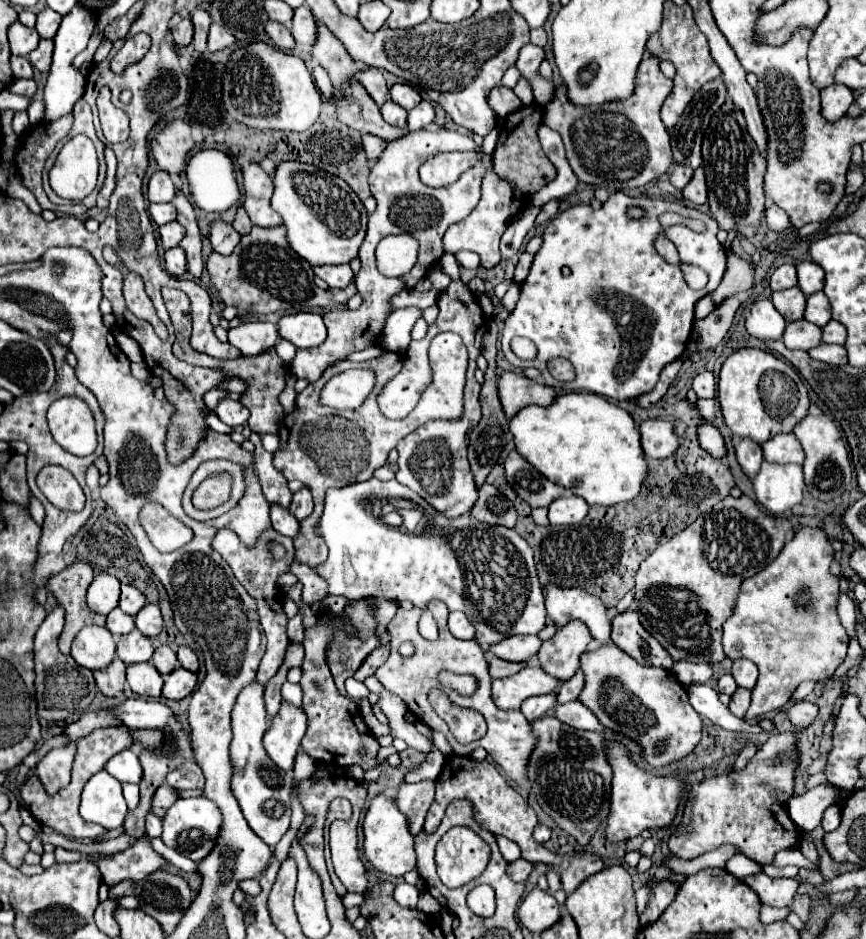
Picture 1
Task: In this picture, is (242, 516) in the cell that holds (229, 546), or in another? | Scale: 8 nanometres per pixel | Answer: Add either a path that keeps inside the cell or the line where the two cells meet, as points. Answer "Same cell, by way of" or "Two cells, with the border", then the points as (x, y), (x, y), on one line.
Two cells, with the border (221, 527), (230, 529), (235, 533), (236, 538), (239, 538), (248, 548), (255, 546), (256, 542), (262, 537), (262, 534), (272, 528)

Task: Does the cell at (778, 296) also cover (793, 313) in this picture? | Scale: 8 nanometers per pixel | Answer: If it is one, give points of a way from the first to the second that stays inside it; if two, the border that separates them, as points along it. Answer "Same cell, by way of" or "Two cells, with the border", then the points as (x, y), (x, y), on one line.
Same cell, by way of (790, 302)

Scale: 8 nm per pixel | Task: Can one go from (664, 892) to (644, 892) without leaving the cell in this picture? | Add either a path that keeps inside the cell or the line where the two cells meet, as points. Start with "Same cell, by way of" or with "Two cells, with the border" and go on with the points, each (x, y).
Two cells, with the border (638, 914), (642, 914), (645, 911), (649, 901), (651, 901), (652, 896), (654, 895), (652, 883)

